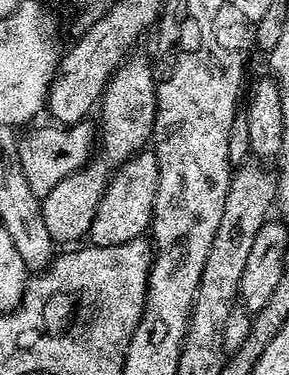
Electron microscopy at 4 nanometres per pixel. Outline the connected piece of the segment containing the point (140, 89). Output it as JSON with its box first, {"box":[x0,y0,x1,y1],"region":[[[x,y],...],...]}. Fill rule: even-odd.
{"box":[41,55,157,243],"region":[[[136,55],[130,56],[128,60],[122,64],[121,68],[109,78],[108,85],[105,86],[104,94],[99,102],[99,114],[101,113],[101,121],[99,120],[99,149],[101,153],[94,156],[90,160],[89,164],[83,166],[79,171],[75,171],[71,175],[67,175],[67,179],[63,179],[63,183],[58,183],[52,191],[45,198],[43,198],[41,203],[41,210],[43,211],[43,223],[47,223],[47,231],[51,236],[53,236],[54,242],[61,243],[61,241],[73,241],[69,243],[77,243],[80,237],[84,238],[88,234],[91,223],[95,219],[97,214],[97,208],[101,205],[101,200],[105,194],[105,188],[109,186],[110,180],[115,172],[115,170],[124,165],[126,161],[130,161],[133,157],[136,157],[138,153],[142,152],[150,144],[151,138],[153,136],[153,124],[157,118],[157,87],[155,84],[155,76],[153,77],[153,69],[149,66],[149,61],[145,57],[136,57]]]}

